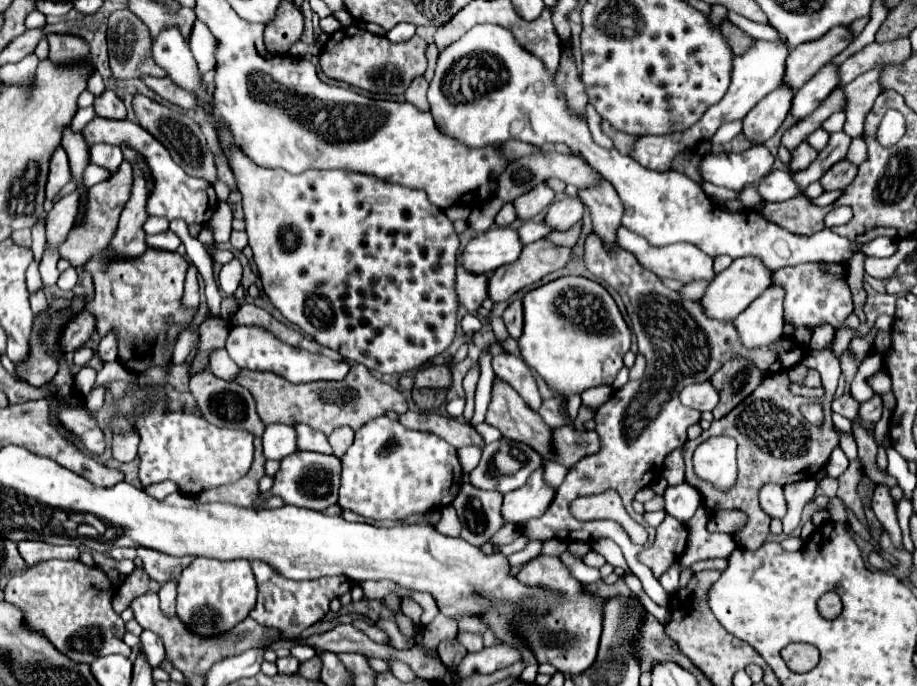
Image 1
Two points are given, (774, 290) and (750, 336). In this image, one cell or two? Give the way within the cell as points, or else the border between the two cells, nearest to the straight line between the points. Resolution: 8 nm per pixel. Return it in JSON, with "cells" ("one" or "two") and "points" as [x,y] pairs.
{"cells":"one","points":[[752,323]]}

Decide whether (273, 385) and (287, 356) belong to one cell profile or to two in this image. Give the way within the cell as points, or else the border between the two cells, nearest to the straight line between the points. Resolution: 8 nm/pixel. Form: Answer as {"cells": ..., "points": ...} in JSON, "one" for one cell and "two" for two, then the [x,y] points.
{"cells":"two","points":[[240,369],[246,368],[259,372],[272,372],[293,384],[306,384],[318,381],[343,380],[349,373],[351,364]]}

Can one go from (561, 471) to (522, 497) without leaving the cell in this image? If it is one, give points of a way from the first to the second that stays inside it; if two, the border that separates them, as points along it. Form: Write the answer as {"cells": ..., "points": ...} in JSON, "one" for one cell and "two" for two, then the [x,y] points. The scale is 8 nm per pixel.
{"cells":"two","points":[[544,465],[545,482],[547,482],[549,486],[552,486],[556,489]]}

